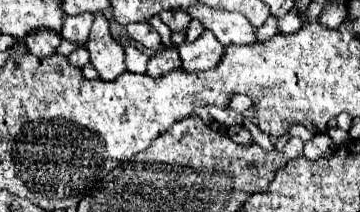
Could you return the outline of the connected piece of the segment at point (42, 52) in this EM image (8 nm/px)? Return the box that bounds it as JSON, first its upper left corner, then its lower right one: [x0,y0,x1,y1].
[25,28,61,58]

